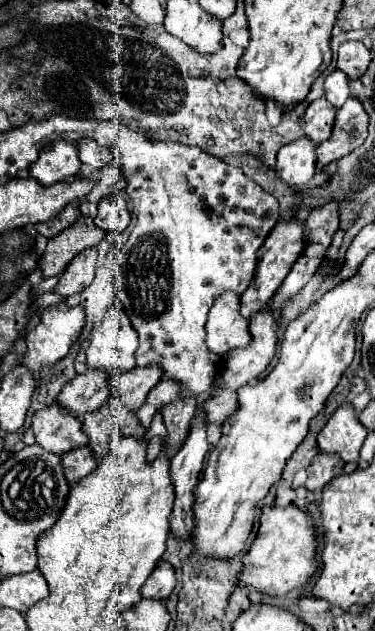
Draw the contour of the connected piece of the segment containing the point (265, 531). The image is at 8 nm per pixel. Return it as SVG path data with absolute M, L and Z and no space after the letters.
M297 506L287 508L263 508L261 526L251 550L243 556L245 570L239 576L239 584L247 584L255 592L269 596L285 596L291 590L303 590L309 586L311 576L319 570L317 548L321 546L321 530L315 528L309 514Z

